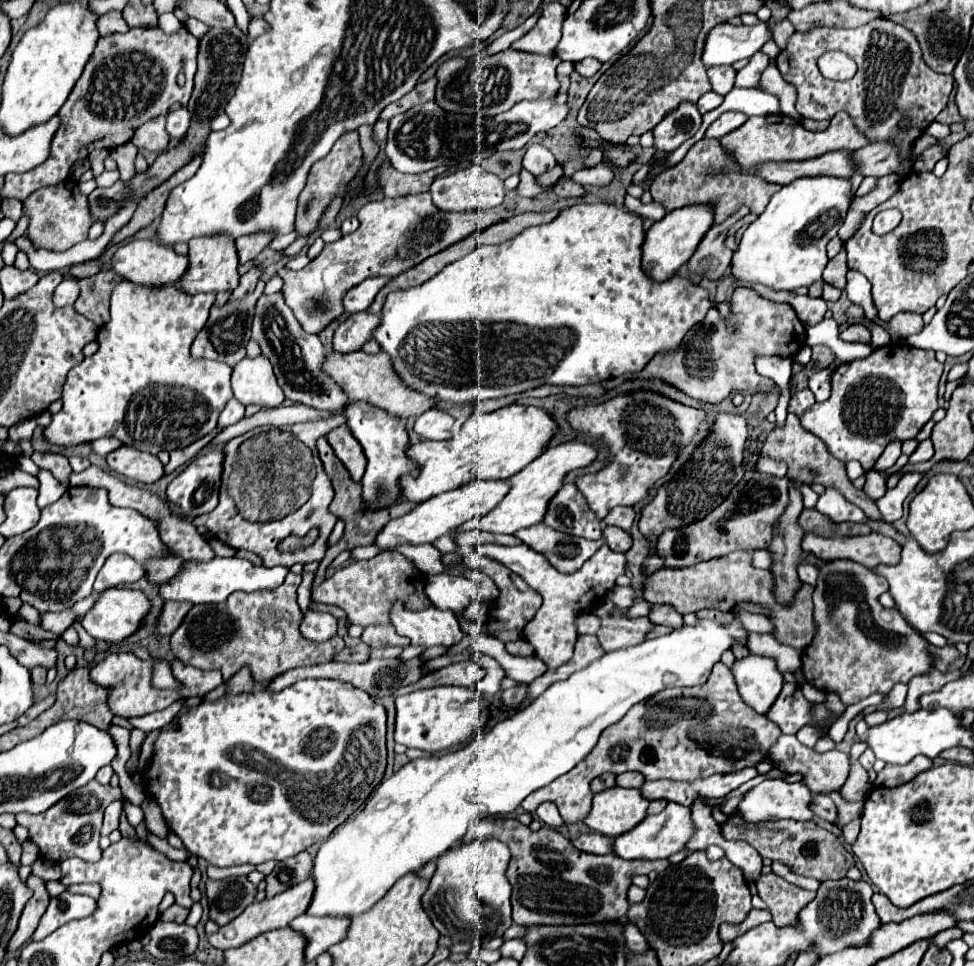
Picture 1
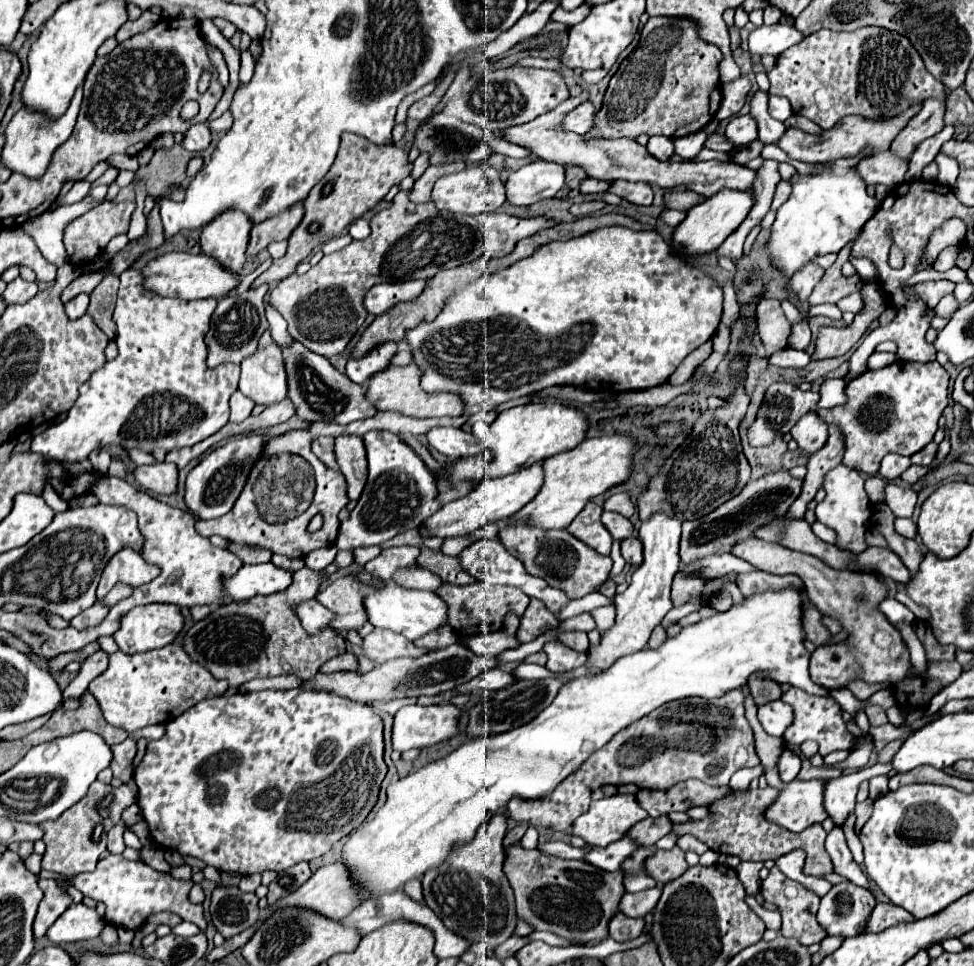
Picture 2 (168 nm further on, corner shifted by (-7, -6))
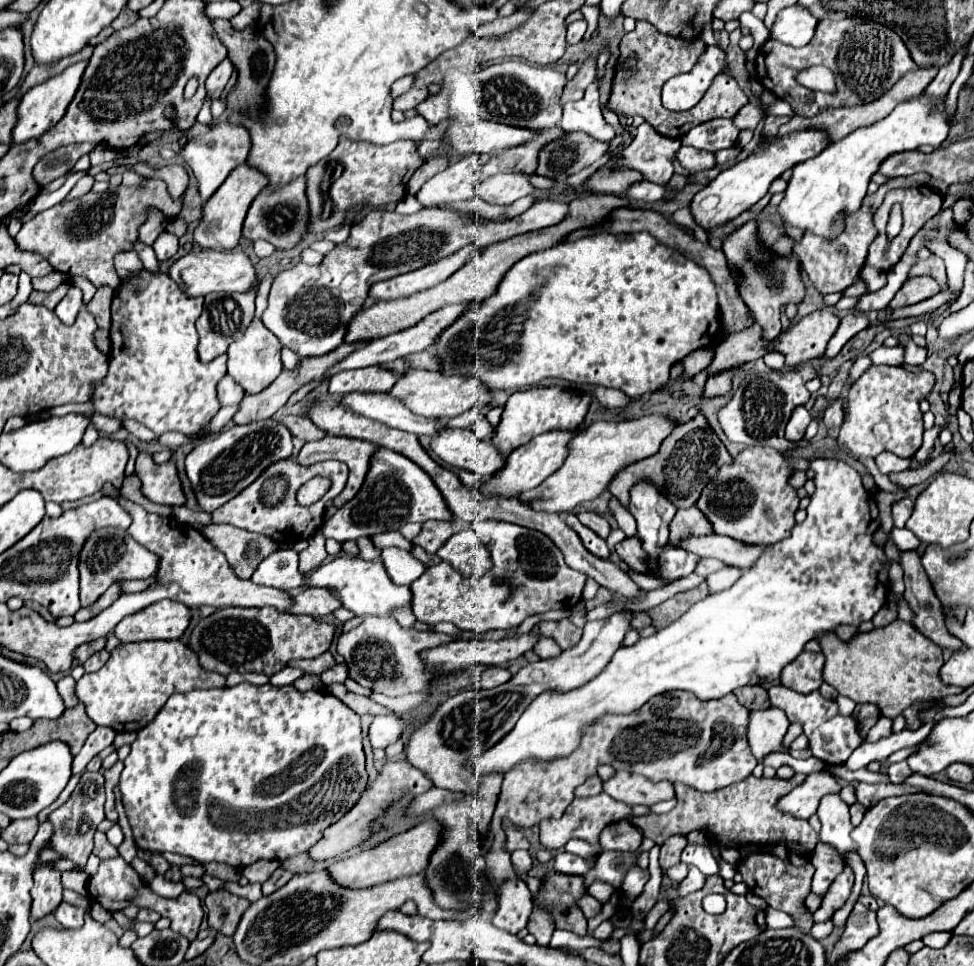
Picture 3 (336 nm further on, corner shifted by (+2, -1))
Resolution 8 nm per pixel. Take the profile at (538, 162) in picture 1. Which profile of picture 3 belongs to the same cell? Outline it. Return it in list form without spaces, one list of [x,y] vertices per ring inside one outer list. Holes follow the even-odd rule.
[[[496,174],[476,186],[476,196],[488,204],[512,204],[534,192],[526,174]]]

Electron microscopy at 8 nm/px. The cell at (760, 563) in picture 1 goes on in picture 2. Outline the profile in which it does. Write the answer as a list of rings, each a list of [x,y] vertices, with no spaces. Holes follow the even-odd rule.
[[[731,553],[727,555],[711,555],[707,559],[701,559],[699,563],[691,563],[691,565],[685,565],[681,567],[683,571],[699,571],[703,569],[703,577],[719,577],[719,575],[725,575],[725,573],[731,573],[731,571],[737,571],[737,573],[751,573],[751,571],[757,571],[751,563],[747,563],[745,559],[739,559]]]

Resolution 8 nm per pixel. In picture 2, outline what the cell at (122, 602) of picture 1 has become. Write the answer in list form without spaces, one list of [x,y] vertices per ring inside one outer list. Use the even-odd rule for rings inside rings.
[[[163,603],[137,605],[131,611],[127,611],[125,615],[121,615],[119,629],[113,633],[113,639],[123,653],[133,655],[133,653],[143,653],[143,651],[151,651],[151,649],[169,645],[175,639],[175,635],[181,631],[181,627],[183,627],[183,617],[179,613],[179,607],[163,605]]]

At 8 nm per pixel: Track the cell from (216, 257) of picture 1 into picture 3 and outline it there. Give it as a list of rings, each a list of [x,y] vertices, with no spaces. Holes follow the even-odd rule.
[[[248,164],[236,166],[230,172],[230,176],[224,180],[224,184],[214,192],[214,196],[204,204],[204,218],[194,232],[194,240],[202,248],[232,250],[238,244],[238,238],[242,232],[242,222],[244,222],[244,216],[246,216],[252,200],[258,196],[258,192],[266,184],[268,184],[268,178],[254,166],[248,166]]]

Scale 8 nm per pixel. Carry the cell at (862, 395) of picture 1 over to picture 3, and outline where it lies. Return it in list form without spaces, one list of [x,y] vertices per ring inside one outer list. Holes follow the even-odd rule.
[[[870,366],[850,388],[838,444],[844,444],[858,458],[876,458],[884,450],[900,458],[914,458],[924,432],[918,402],[930,394],[932,384],[934,376],[930,372],[914,374],[896,366]]]

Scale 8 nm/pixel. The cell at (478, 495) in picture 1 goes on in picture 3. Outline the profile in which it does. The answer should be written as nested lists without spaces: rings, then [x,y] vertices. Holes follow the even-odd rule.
[[[582,428],[576,430],[550,430],[544,432],[536,438],[532,438],[528,444],[518,446],[506,460],[506,466],[500,470],[500,474],[496,474],[494,478],[486,480],[482,486],[484,494],[498,494],[498,496],[506,496],[506,498],[514,498],[526,490],[536,488],[538,484],[542,484],[550,474],[554,474],[566,460],[566,450],[570,440],[580,432]]]

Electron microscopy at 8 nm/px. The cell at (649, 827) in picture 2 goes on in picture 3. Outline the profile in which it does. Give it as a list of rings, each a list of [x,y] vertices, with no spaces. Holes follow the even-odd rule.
[[[614,822],[610,826],[606,826],[606,830],[602,830],[600,834],[600,850],[614,850],[614,852],[636,852],[638,846],[642,842],[642,834],[640,830],[628,822]]]

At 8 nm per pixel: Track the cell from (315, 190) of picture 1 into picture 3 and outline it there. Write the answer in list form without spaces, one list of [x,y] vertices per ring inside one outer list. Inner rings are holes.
[[[342,138],[326,158],[310,166],[310,170],[306,172],[310,232],[322,234],[326,230],[344,226],[346,212],[360,204],[366,208],[380,208],[390,202],[396,204],[406,196],[406,184],[422,162],[424,160],[418,154],[418,142],[408,138],[400,138],[384,146]]]

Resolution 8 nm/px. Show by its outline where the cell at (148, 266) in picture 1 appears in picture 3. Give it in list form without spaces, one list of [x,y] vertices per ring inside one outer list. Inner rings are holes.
[[[202,250],[196,254],[186,254],[176,260],[170,268],[170,278],[182,288],[184,294],[190,296],[206,296],[210,292],[248,292],[258,290],[260,280],[256,278],[256,270],[250,258],[244,252],[218,252],[218,250]]]

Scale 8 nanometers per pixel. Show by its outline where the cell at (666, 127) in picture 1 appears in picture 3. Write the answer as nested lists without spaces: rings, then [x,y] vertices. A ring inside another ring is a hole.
[[[682,146],[682,148],[680,148],[680,152],[678,152],[678,162],[680,162],[690,174],[696,174],[696,172],[702,172],[702,170],[710,170],[710,168],[716,166],[714,154],[704,152],[704,150],[694,150],[694,148],[688,148],[688,146]]]

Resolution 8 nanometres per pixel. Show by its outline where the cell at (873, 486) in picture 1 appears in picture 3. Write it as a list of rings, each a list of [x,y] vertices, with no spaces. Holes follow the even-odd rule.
[[[904,498],[904,500],[900,500],[900,502],[896,502],[896,504],[892,506],[892,518],[894,518],[896,528],[904,528],[906,520],[908,520],[910,514],[912,514],[912,506],[914,506],[914,502],[912,502],[910,498]]]

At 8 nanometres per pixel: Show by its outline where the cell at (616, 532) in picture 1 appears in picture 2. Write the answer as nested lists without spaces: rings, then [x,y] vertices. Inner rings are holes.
[[[635,537],[621,541],[621,553],[623,553],[625,561],[631,565],[641,565],[641,561],[643,561],[643,547],[641,547],[641,541]]]

